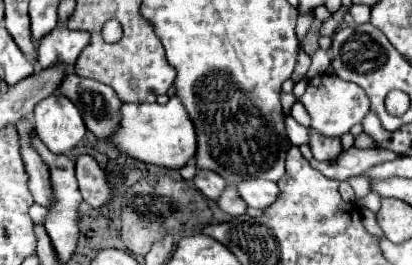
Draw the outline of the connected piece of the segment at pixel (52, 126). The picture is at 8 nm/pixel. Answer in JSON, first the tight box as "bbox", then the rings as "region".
{"bbox":[35,91,87,153],"region":[[[59,91],[35,107],[35,131],[51,153],[69,153],[87,133],[81,113]]]}

